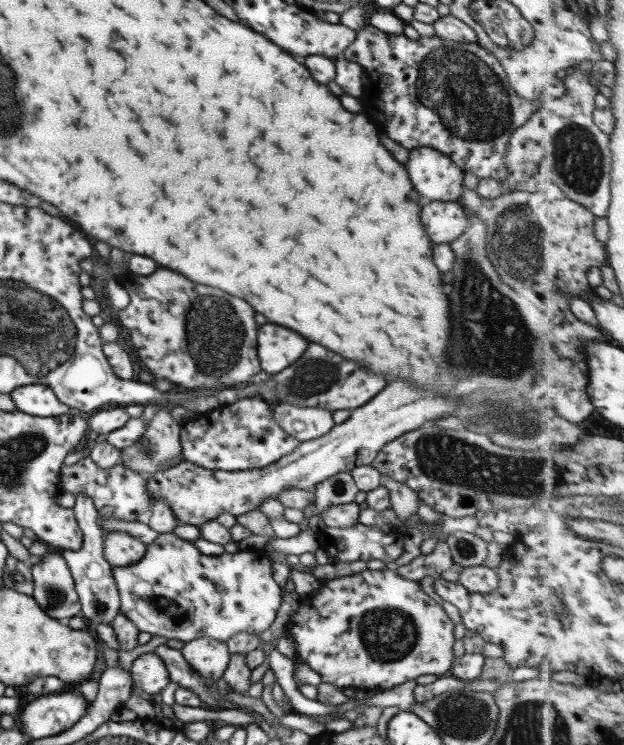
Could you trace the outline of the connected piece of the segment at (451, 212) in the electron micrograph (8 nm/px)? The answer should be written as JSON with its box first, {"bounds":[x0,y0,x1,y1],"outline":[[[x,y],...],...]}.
{"bounds":[420,201,468,244],"outline":[[[424,201],[420,222],[434,244],[450,244],[466,231],[468,212],[457,201]]]}

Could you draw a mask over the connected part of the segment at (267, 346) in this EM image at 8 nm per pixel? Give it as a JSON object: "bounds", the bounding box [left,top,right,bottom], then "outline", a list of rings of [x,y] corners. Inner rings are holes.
{"bounds":[258,324,308,375],"outline":[[[264,324],[258,328],[258,356],[261,370],[273,375],[294,364],[304,350],[308,348],[308,340],[290,328]]]}

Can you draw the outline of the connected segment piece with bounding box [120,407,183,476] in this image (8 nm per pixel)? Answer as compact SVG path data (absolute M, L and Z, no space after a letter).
M168 408L158 410L140 438L137 446L120 449L120 464L138 473L164 471L182 456L180 422L176 421Z

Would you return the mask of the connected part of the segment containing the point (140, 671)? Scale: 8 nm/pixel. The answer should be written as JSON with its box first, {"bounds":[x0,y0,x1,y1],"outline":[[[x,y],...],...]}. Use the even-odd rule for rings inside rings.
{"bounds":[130,654,170,699],"outline":[[[144,654],[136,658],[130,668],[135,686],[157,699],[168,686],[170,675],[162,660],[155,654]]]}

